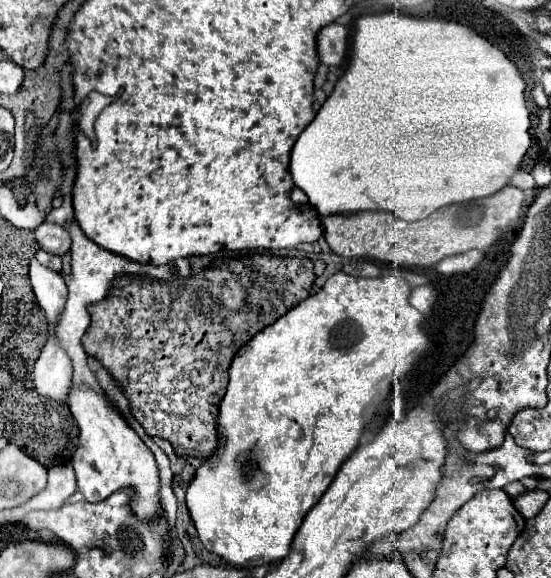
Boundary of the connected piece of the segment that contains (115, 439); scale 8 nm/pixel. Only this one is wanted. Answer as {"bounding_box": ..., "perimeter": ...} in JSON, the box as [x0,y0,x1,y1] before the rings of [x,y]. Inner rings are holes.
{"bounding_box":[68,384,162,520],"perimeter":[[[72,384],[68,394],[68,406],[80,428],[80,442],[72,456],[72,466],[76,470],[78,490],[82,492],[82,496],[88,502],[98,502],[100,498],[108,498],[112,492],[124,486],[134,486],[134,514],[142,520],[156,518],[162,508],[158,492],[158,466],[148,446],[128,426],[124,416],[104,394],[88,386]]]}

